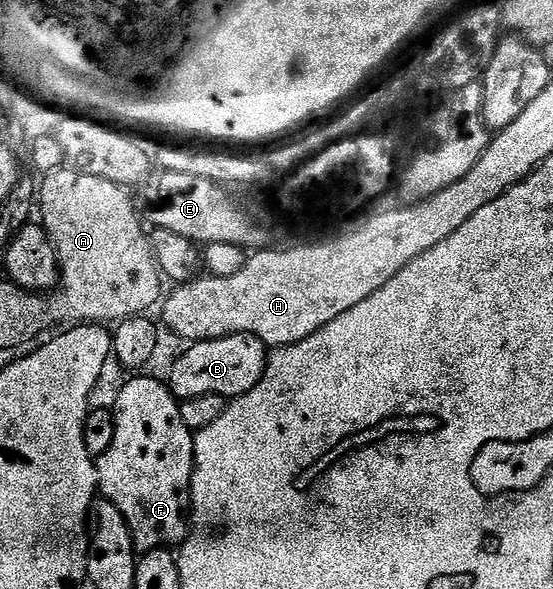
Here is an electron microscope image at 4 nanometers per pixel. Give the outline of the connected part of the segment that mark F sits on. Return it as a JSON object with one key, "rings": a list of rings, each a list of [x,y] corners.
{"rings":[[[147,373],[131,377],[115,399],[113,414],[113,445],[98,456],[95,471],[99,475],[98,494],[117,505],[117,513],[125,517],[136,552],[146,553],[171,549],[182,544],[189,530],[191,509],[191,478],[195,468],[195,436],[181,421],[180,400],[171,392],[170,386],[159,379],[150,379]]]}

